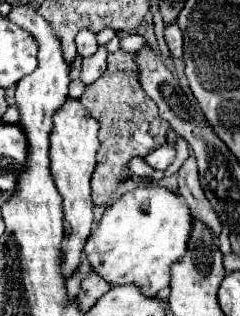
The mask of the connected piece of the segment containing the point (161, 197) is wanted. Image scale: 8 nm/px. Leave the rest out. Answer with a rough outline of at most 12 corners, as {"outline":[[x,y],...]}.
{"outline":[[143,185],[105,209],[85,257],[111,285],[169,287],[187,201]]}

